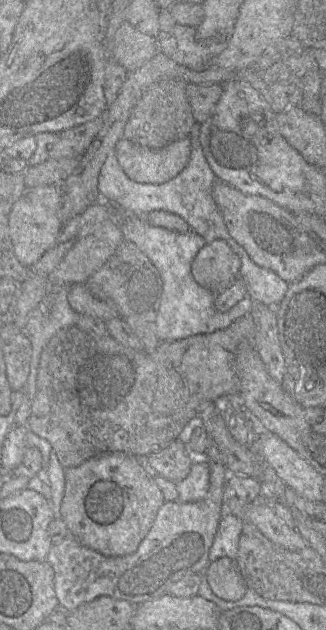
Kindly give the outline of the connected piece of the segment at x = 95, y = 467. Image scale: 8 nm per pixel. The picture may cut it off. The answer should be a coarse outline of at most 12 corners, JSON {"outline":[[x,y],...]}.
{"outline":[[133,455],[65,469],[59,515],[104,556],[134,553],[165,500]]}

